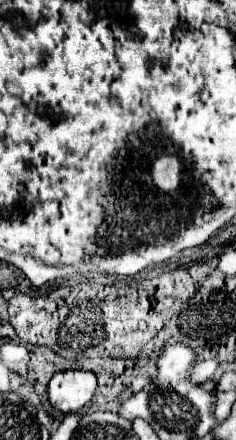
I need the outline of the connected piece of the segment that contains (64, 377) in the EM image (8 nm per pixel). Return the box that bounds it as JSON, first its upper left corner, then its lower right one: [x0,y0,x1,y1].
[47,370,97,414]

